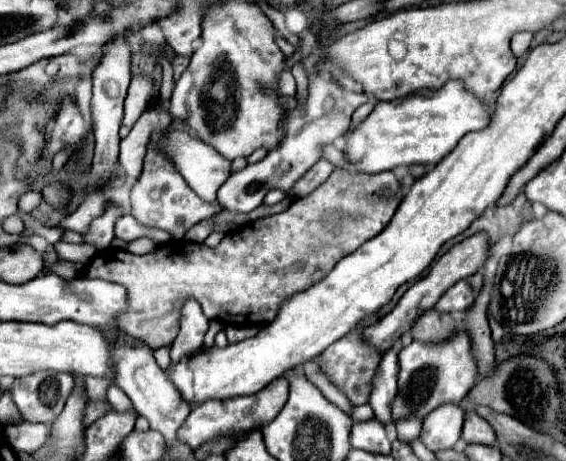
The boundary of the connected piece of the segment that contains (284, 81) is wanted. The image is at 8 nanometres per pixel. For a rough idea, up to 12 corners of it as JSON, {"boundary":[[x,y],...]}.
{"boundary":[[291,71],[279,77],[279,91],[295,95],[295,79]]}

